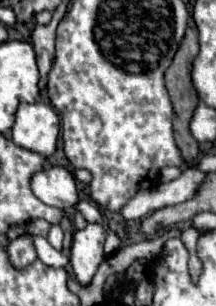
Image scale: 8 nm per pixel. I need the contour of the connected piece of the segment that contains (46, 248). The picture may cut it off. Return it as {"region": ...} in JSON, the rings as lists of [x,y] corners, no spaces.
{"region":[[[34,236],[34,246],[36,246],[36,252],[38,252],[38,258],[46,264],[46,266],[54,266],[54,268],[62,268],[68,264],[68,256],[54,250],[46,238],[42,236]]]}

